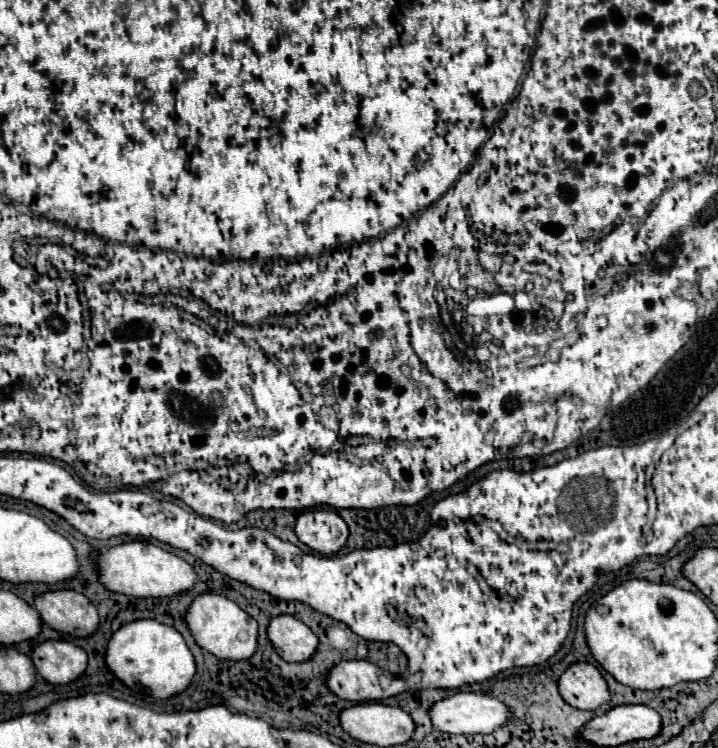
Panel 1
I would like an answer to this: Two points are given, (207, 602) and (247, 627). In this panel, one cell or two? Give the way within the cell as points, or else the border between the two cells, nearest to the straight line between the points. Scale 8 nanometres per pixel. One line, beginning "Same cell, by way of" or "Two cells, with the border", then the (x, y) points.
Same cell, by way of (208, 609)

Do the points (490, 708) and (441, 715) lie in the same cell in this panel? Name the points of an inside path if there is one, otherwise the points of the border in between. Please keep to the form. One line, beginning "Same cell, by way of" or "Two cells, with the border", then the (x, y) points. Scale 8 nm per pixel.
Same cell, by way of (465, 721)

